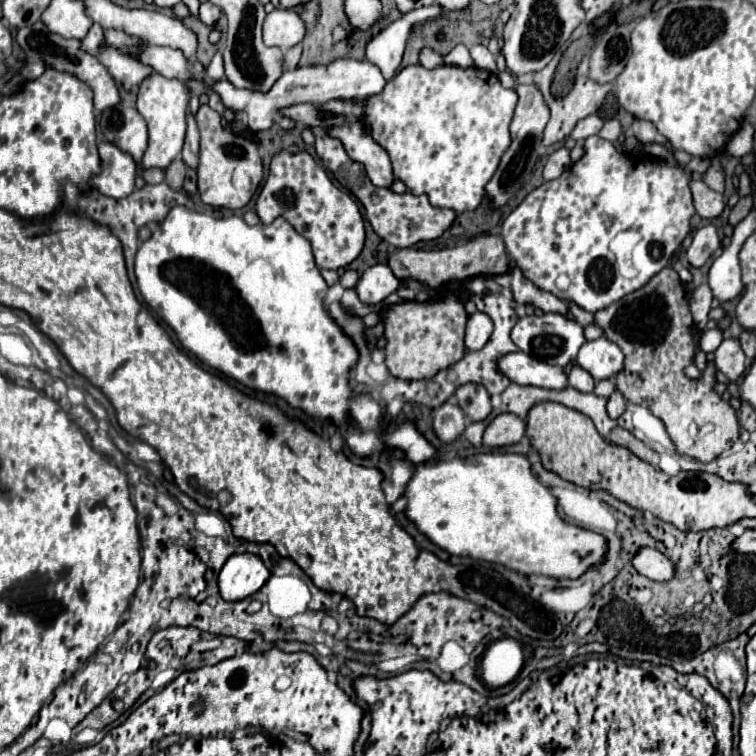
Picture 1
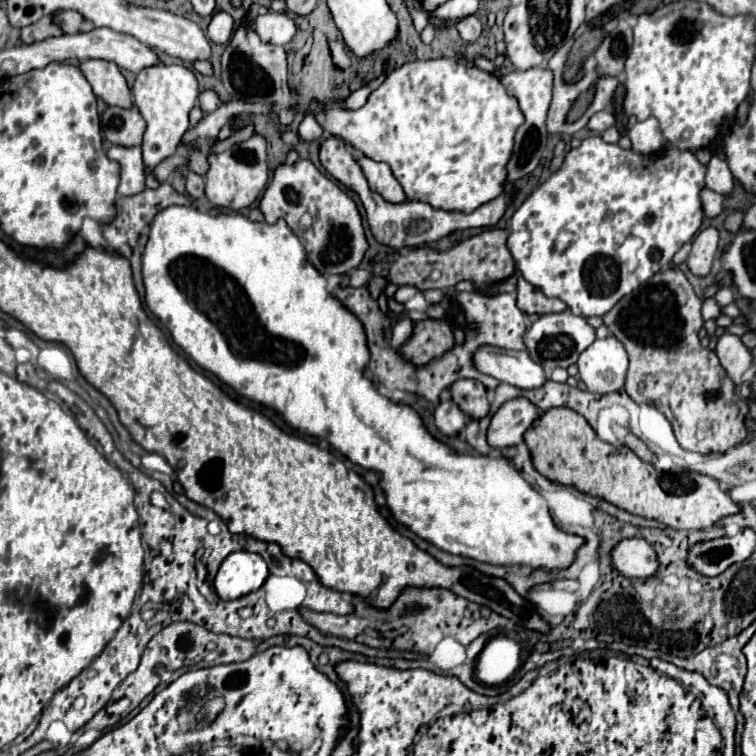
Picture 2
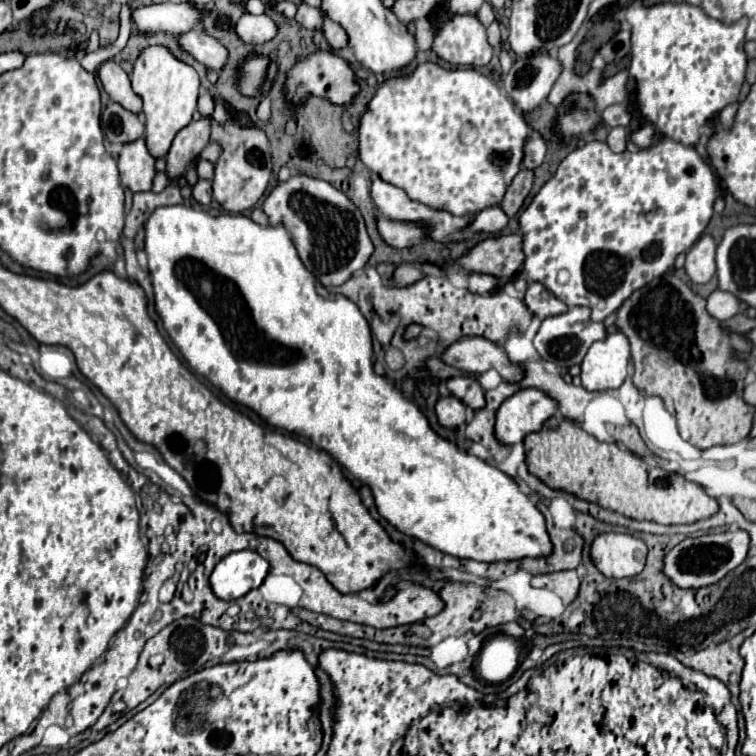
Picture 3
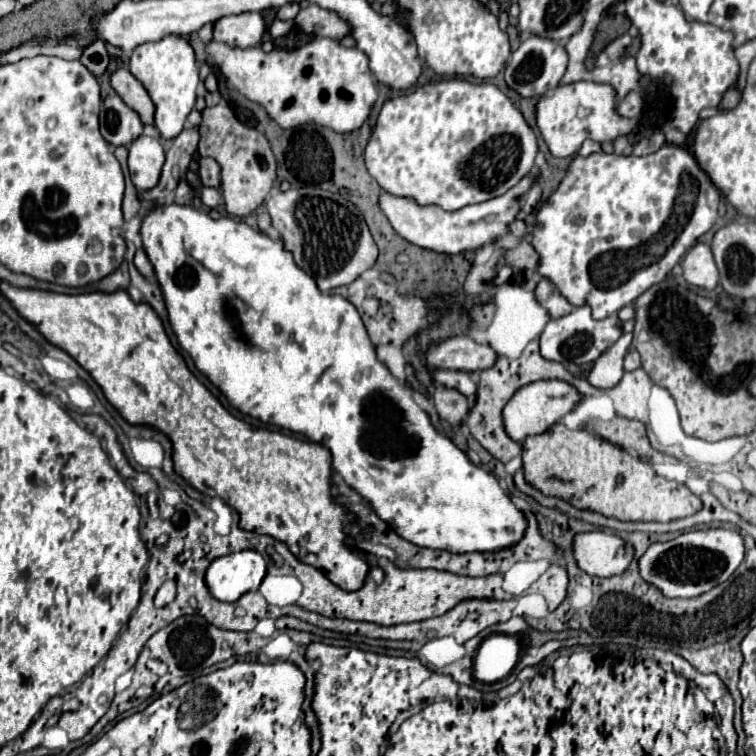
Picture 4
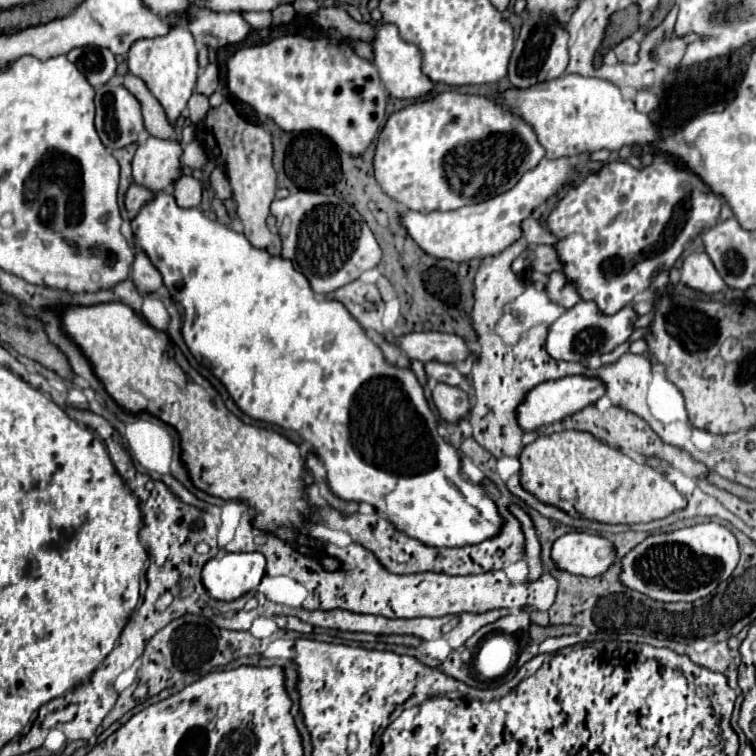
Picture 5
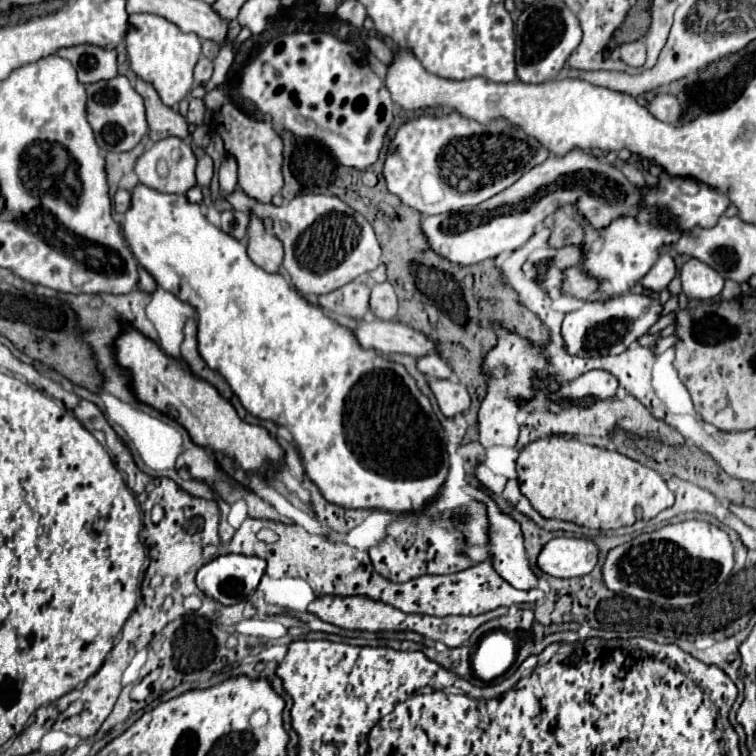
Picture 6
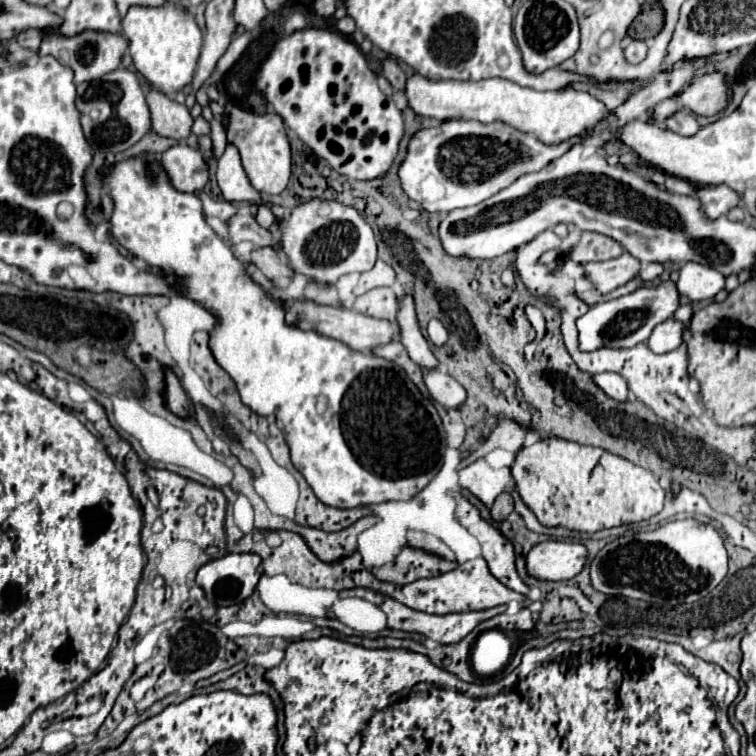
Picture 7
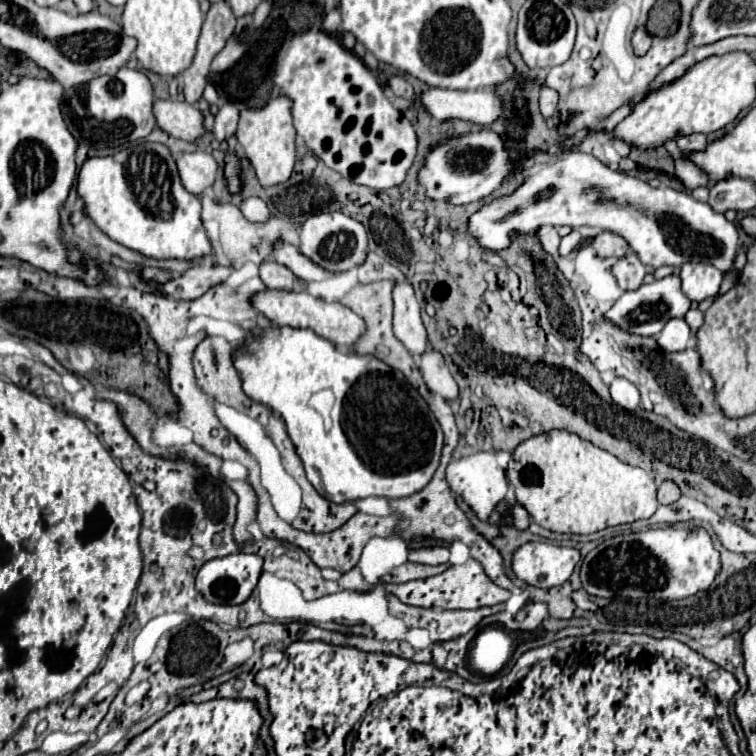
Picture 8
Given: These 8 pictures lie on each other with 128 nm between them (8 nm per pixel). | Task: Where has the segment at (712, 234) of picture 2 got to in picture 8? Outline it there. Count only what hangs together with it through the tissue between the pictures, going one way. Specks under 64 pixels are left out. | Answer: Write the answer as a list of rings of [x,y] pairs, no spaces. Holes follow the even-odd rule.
[[[688,262],[680,270],[680,278],[682,278],[682,292],[694,302],[702,302],[718,294],[724,274],[712,264]]]

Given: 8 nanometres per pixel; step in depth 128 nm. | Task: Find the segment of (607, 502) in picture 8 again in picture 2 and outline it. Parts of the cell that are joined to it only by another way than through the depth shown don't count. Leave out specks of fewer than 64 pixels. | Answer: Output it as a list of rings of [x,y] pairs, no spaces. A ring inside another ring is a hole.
[[[550,408],[550,410],[542,412],[534,420],[532,428],[528,428],[528,432],[524,434],[524,442],[530,448],[534,468],[548,480],[560,482],[566,486],[576,486],[580,492],[604,498],[632,514],[638,514],[644,518],[654,518],[674,530],[704,530],[704,528],[714,526],[722,518],[726,518],[730,514],[738,514],[742,510],[740,504],[734,502],[728,496],[728,492],[720,488],[718,480],[698,474],[698,472],[688,472],[688,470],[686,472],[682,470],[680,474],[678,472],[660,474],[652,464],[642,462],[630,448],[626,448],[626,446],[616,448],[612,444],[602,442],[596,436],[596,432],[592,430],[592,426],[584,420],[584,416],[580,416],[578,412],[572,412],[570,408]]]

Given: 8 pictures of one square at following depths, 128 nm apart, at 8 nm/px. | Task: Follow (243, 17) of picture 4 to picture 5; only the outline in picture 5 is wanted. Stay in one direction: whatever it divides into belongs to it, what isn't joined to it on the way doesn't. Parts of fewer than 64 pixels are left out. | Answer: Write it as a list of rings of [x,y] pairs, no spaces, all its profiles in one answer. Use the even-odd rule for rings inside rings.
[[[188,12],[192,20],[188,22],[188,30],[192,32],[198,44],[206,44],[214,50],[222,46],[234,46],[248,38],[252,26],[244,20],[244,16],[236,16],[234,12]]]

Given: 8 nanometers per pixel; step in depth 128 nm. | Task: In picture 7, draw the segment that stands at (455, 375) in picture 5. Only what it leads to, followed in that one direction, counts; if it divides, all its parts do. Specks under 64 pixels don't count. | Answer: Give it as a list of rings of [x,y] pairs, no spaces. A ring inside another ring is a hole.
[[[404,296],[398,310],[398,324],[400,324],[400,342],[406,346],[410,358],[426,372],[436,370],[440,366],[438,358],[428,348],[426,338],[420,334],[416,314],[414,314],[414,300],[410,296]]]

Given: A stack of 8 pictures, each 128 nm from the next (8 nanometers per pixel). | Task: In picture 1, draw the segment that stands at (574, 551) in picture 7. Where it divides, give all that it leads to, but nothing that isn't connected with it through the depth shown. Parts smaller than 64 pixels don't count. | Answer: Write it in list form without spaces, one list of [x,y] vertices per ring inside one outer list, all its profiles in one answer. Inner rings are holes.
[[[642,548],[634,558],[634,568],[656,582],[668,582],[676,574],[674,562],[654,548]]]

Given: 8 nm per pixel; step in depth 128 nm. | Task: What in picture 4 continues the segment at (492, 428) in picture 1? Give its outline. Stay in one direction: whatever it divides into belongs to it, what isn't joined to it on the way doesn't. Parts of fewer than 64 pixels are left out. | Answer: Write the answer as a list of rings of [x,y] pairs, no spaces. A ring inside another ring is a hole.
[[[540,380],[540,382],[526,384],[508,400],[508,404],[502,412],[506,434],[514,442],[524,442],[526,436],[546,432],[564,414],[568,414],[578,402],[580,402],[580,394],[576,392],[576,388],[572,388],[570,384],[566,384],[562,380]]]

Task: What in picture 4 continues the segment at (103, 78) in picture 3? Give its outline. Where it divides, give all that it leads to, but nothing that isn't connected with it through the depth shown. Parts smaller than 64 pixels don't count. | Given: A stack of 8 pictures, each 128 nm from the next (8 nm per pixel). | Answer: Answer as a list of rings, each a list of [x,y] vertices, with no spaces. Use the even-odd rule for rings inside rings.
[[[116,68],[110,76],[110,84],[114,92],[124,100],[124,104],[130,106],[134,112],[138,112],[144,124],[154,122],[154,104],[144,86],[130,74],[130,70]]]

